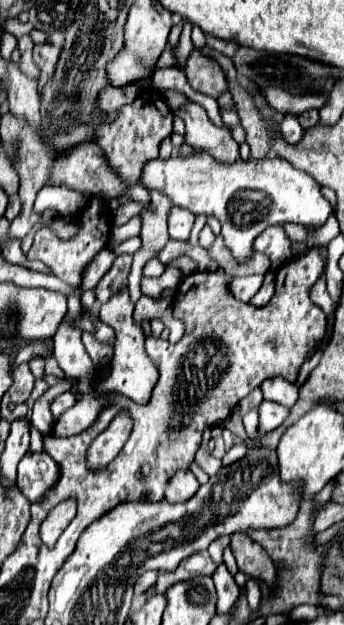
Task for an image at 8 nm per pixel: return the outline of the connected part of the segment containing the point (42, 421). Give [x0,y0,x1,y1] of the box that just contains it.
[31,378,71,436]

